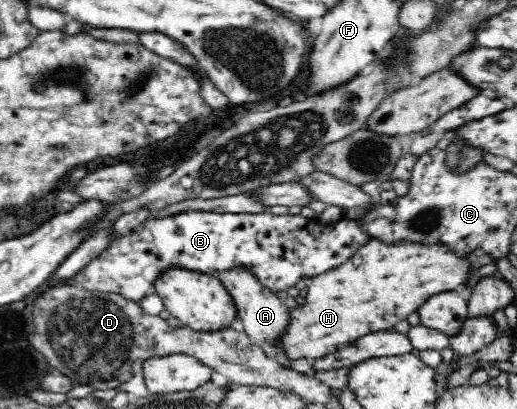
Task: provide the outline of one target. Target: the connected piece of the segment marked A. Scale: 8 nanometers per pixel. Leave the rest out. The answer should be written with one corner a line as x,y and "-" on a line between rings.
232,269
224,273
217,273
216,277
226,287
230,296
234,299
234,304
238,309
237,317
243,323
243,329
252,340
254,345
260,346
267,357
278,361
283,367
290,367
288,355
279,345
279,339
284,335
289,324
290,309
283,303
270,289
263,287
252,271
248,269

